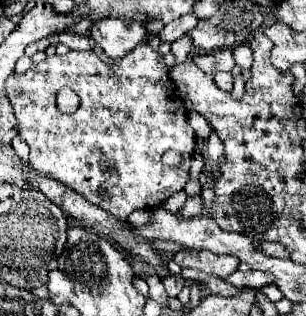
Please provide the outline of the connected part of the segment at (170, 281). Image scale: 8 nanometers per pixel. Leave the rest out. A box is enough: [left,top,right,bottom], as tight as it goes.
[162,276,184,296]

